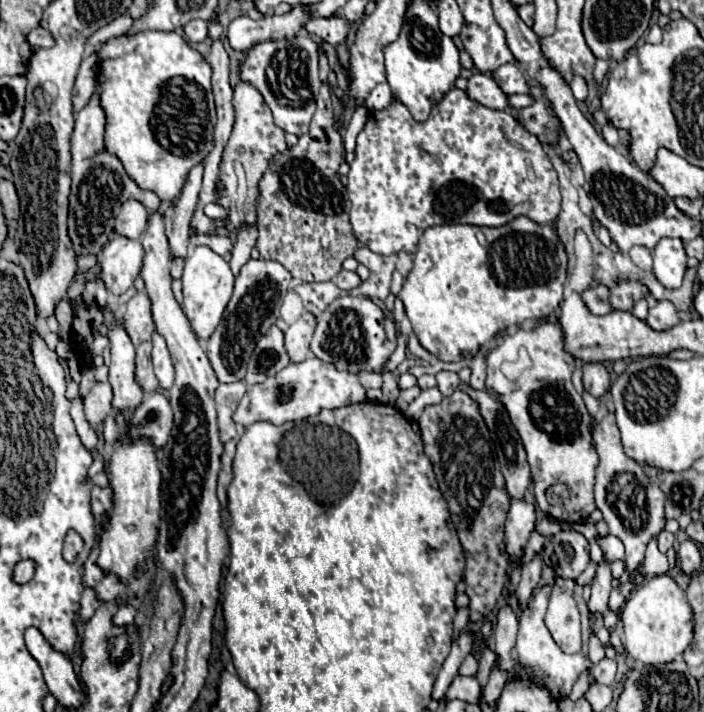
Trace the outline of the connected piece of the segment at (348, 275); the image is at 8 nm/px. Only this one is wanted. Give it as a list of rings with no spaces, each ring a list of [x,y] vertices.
[[[340,270],[338,276],[334,278],[334,284],[336,284],[338,288],[342,288],[342,290],[352,290],[352,288],[356,288],[356,286],[360,284],[360,278],[358,278],[356,272]]]

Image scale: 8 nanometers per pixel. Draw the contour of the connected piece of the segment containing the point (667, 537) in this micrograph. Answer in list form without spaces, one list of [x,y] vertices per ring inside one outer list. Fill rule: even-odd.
[[[662,530],[660,534],[658,534],[658,548],[662,553],[667,553],[667,551],[673,547],[676,538],[674,534]]]

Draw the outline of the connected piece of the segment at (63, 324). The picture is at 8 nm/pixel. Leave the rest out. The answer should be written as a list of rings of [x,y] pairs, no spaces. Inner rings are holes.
[[[62,298],[62,300],[56,304],[54,316],[56,316],[58,324],[60,324],[60,336],[62,336],[62,340],[68,342],[70,336],[72,336],[72,316],[74,316],[74,312],[72,312],[72,306],[68,304],[66,298]]]

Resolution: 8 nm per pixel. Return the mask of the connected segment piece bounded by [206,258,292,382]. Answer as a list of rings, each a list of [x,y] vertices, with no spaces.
[[[250,258],[240,270],[240,276],[234,284],[234,294],[224,310],[224,318],[220,320],[216,334],[206,340],[206,354],[220,382],[242,380],[242,376],[246,374],[246,360],[250,360],[254,344],[268,332],[268,328],[278,318],[280,298],[288,292],[290,280],[290,272],[286,272],[282,264],[274,264],[274,260]]]

